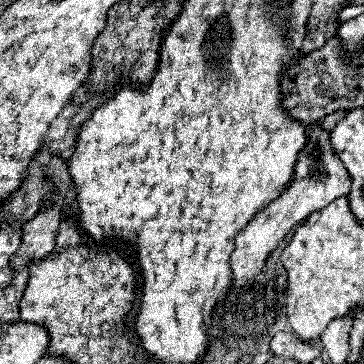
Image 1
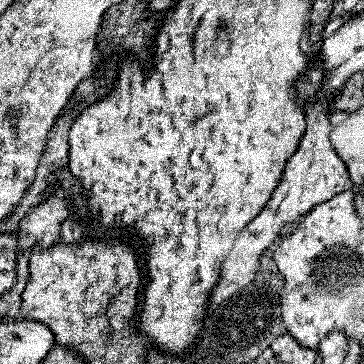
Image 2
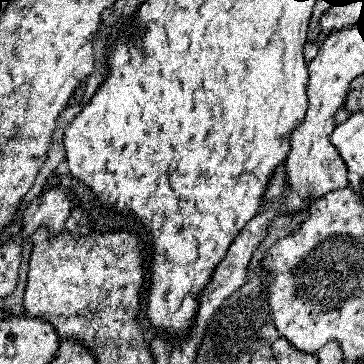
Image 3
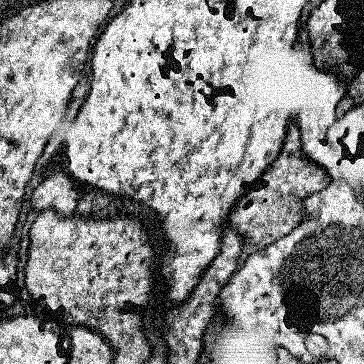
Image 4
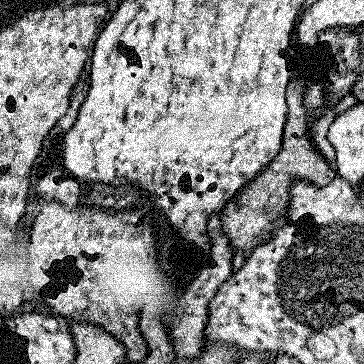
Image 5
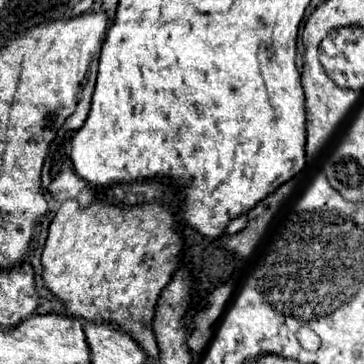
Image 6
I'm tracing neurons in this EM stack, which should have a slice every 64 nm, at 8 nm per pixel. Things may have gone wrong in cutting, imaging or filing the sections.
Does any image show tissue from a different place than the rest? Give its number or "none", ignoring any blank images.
none

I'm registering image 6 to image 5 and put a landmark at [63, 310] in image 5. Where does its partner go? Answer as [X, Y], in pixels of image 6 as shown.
[73, 315]

